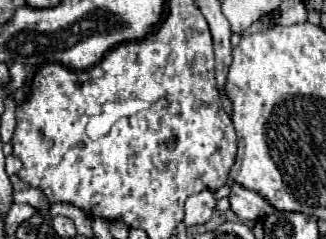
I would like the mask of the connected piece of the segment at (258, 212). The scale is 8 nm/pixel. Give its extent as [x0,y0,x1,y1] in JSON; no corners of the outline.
[229,182,273,220]

